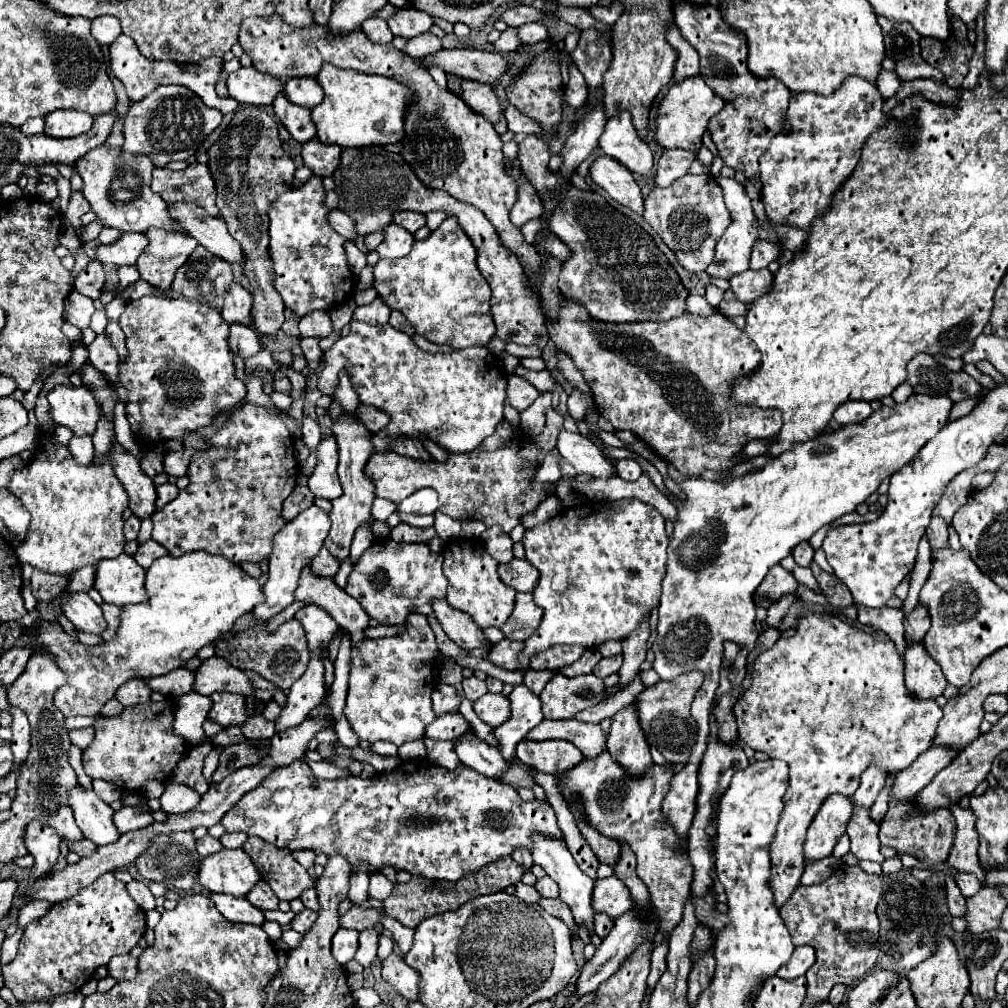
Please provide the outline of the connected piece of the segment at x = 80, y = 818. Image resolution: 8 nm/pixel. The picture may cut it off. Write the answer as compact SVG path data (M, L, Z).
M81 786L71 788L69 808L73 810L75 822L83 830L83 836L93 840L97 846L111 844L121 836L111 820L113 808L105 804L93 792L93 788L81 788Z

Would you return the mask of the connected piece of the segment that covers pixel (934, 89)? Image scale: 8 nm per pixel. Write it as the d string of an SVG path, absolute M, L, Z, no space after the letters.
M909 80L909 82L903 82L895 94L897 100L903 100L907 96L913 96L913 94L925 94L931 102L955 102L957 100L957 90L949 88L945 82L935 82L935 80Z

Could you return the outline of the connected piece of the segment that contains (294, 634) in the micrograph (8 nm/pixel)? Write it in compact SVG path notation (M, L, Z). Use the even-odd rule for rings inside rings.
M253 612L241 616L235 626L213 642L215 656L227 660L231 666L239 670L253 670L261 678L277 684L283 692L287 692L305 672L309 662L309 648L305 642L305 630L299 620L291 618L281 624L275 632L267 630L267 620L257 620Z

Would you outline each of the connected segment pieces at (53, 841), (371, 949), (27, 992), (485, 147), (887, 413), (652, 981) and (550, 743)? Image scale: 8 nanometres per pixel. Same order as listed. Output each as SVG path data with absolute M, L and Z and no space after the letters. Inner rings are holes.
M33 820L27 828L25 828L25 844L29 854L33 854L35 858L35 866L33 872L37 876L45 876L45 872L57 862L59 858L59 844L61 844L61 836L57 834L55 828L49 828L45 824L41 824L39 820Z
M367 928L359 934L359 950L355 954L355 960L365 968L369 968L377 958L377 938L379 934L373 928Z
M107 872L105 876L99 876L89 888L83 888L77 896L69 898L67 902L53 904L45 916L41 916L35 922L29 922L25 926L15 960L11 964L3 966L5 986L15 994L15 998L19 1002L47 1000L51 1004L61 994L81 990L81 986L91 980L93 972L99 966L107 966L115 954L129 954L131 948L137 946L137 942L145 934L145 930L147 930L145 912L129 896L125 884L121 880L117 880L113 876L113 872Z
M249 16L241 24L239 44L245 54L251 56L253 66L261 72L277 76L281 80L315 76L323 62L329 62L343 70L355 70L365 74L381 74L395 78L405 84L411 92L411 102L405 112L405 138L401 140L401 156L409 162L417 178L427 184L427 188L445 190L455 200L467 202L481 210L495 226L503 246L515 252L529 276L533 290L539 276L541 256L537 256L533 246L523 244L523 234L509 220L509 210L517 202L517 180L513 180L505 170L505 156L501 152L501 138L483 116L477 116L455 92L449 88L439 88L427 68L421 68L417 60L397 50L393 44L371 44L371 40L357 32L333 34L329 26L311 24L305 28L293 28L281 20L281 16Z
M913 394L903 404L881 406L867 420L859 424L845 424L837 430L825 432L825 436L819 436L817 440L795 444L791 450L769 460L763 466L763 470L735 478L729 484L707 482L703 478L691 478L679 484L687 500L677 498L679 518L675 522L675 532L667 548L667 554L669 554L667 574L663 580L663 592L661 592L661 604L659 604L657 638L653 642L653 652L655 652L653 668L661 676L661 680L673 680L677 678L677 674L683 674L689 670L705 672L705 682L699 688L691 706L691 714L699 724L699 740L685 768L673 776L671 790L663 800L663 812L679 836L687 836L695 816L695 800L699 792L699 784L697 784L699 764L705 752L705 744L709 740L709 714L715 714L719 722L719 738L725 744L737 742L737 724L733 716L733 704L737 700L737 694L741 692L745 658L755 648L755 640L757 640L755 602L753 602L753 594L757 586L761 584L769 568L779 564L785 556L789 556L799 542L809 540L819 528L823 528L825 524L831 524L843 514L853 512L873 492L877 492L879 484L885 478L893 476L901 466L909 464L909 460L913 460L913 456L917 456L917 452L949 422L951 408L953 408L953 402L949 398ZM725 640L737 642L743 650L737 656L739 658L737 670L729 676L731 682L735 684L733 692L723 694L717 700L715 692L719 688L719 666L723 660Z
M667 942L657 946L651 954L651 972L649 972L649 978L647 978L647 992L653 992L657 980L661 978L661 974L665 970L665 956L667 956Z
M521 740L515 754L523 764L553 776L559 776L583 760L581 750L567 740Z

